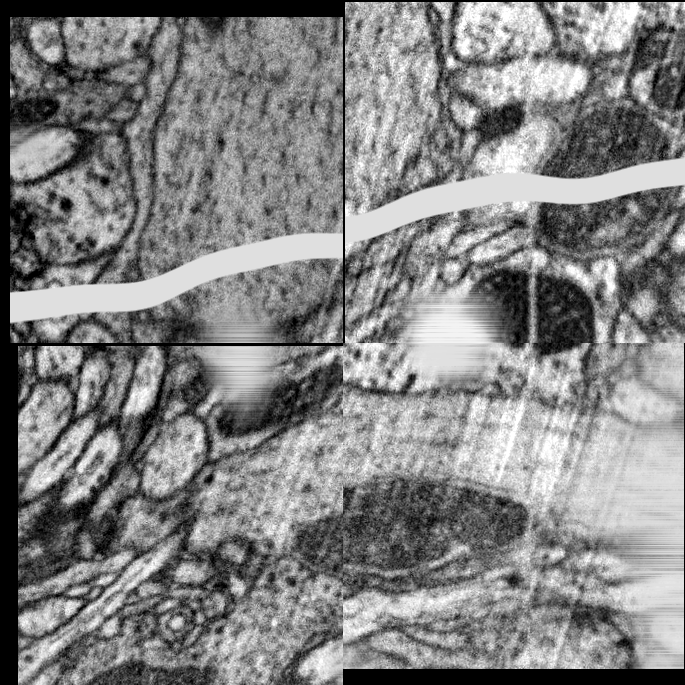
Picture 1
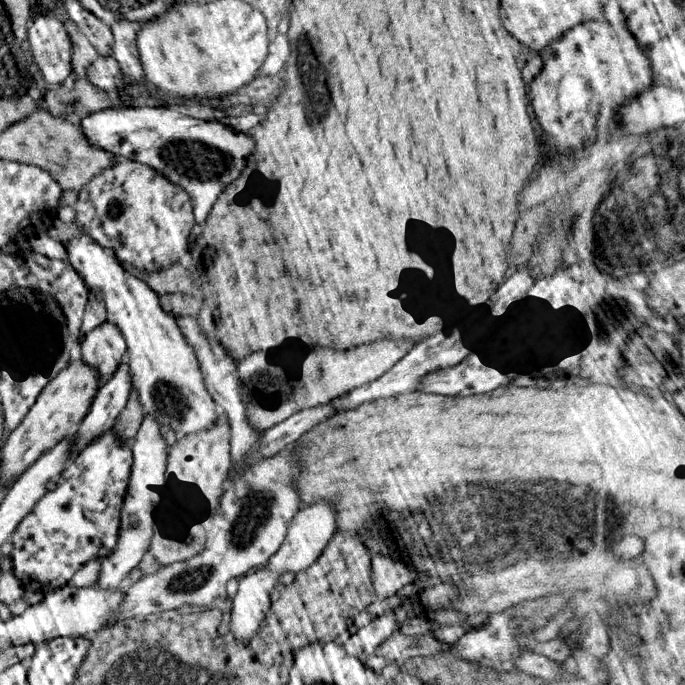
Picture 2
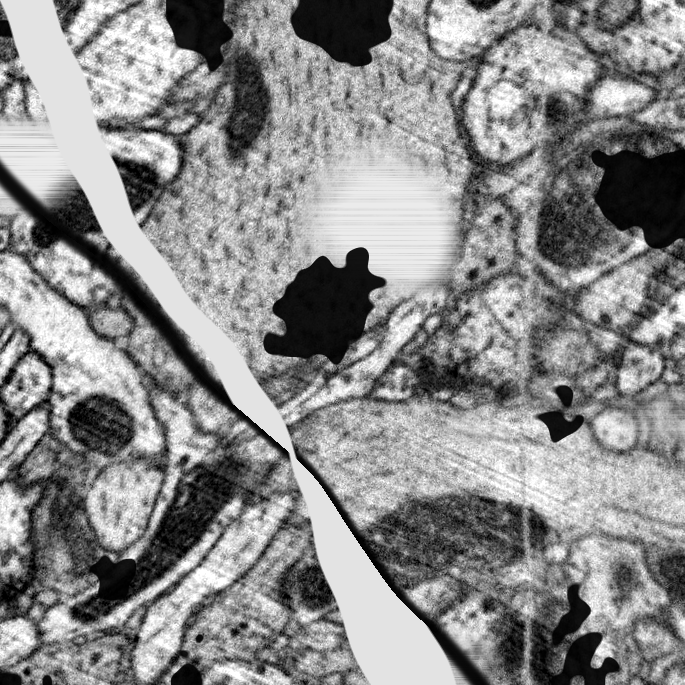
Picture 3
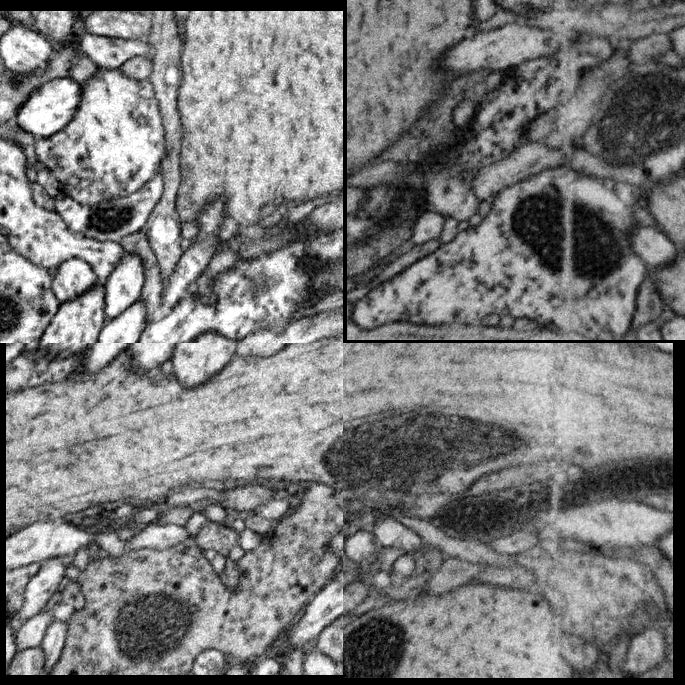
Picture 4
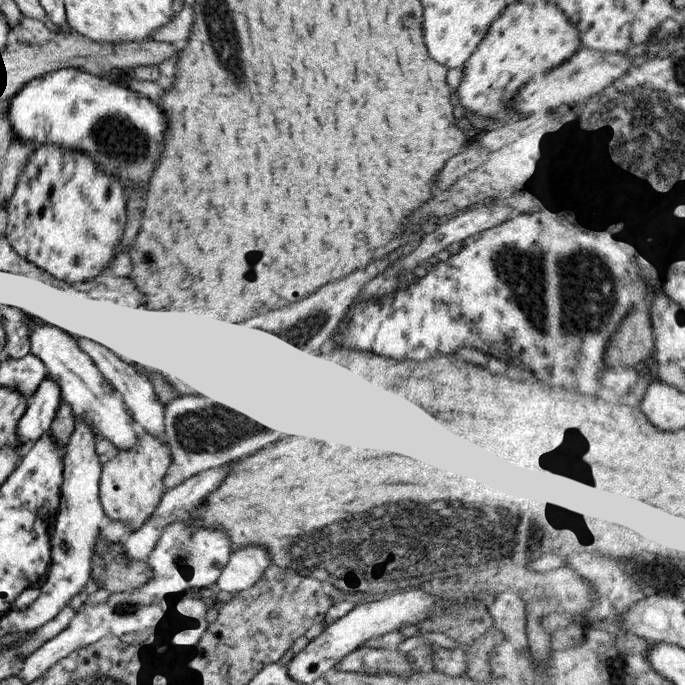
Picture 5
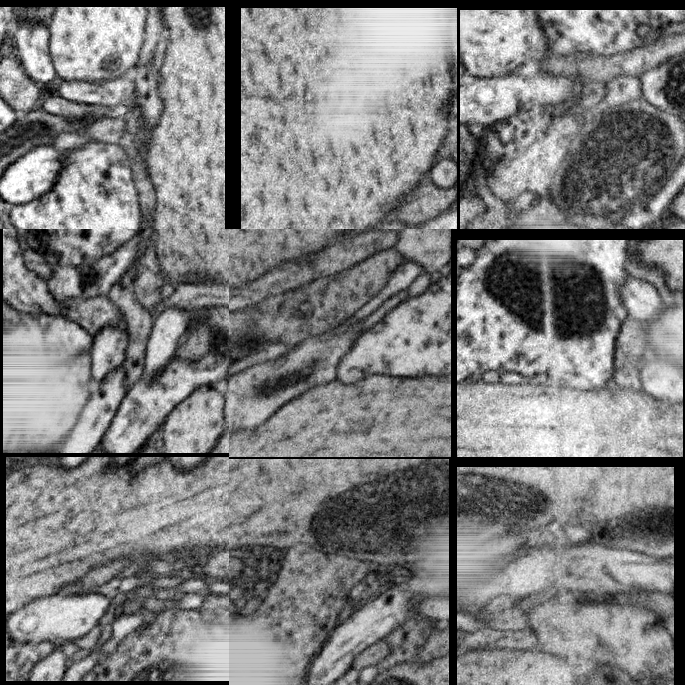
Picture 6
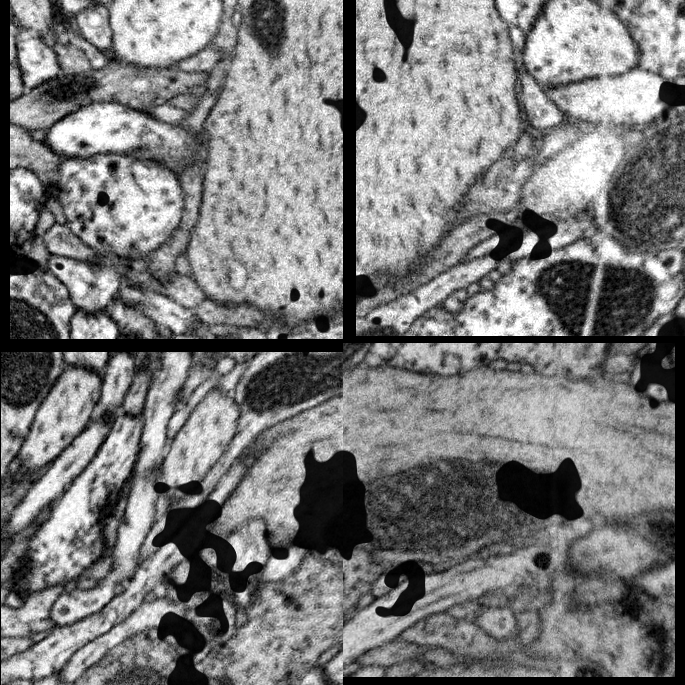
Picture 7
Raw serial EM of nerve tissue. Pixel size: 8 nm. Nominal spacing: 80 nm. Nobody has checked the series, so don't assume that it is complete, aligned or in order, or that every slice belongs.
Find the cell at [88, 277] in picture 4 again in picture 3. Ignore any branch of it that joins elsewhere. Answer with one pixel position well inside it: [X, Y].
[28, 386]

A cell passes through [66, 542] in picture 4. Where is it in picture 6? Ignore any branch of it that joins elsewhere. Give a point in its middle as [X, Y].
[60, 619]

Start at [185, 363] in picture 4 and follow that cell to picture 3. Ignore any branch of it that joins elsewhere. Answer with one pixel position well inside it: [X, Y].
[121, 501]

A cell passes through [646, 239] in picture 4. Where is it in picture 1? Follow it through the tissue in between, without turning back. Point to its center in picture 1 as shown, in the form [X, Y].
[633, 338]

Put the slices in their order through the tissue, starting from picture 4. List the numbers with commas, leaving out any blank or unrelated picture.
4, 6, 1, 7, 5, 2, 3

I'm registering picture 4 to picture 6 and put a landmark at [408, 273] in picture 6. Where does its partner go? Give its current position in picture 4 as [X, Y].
[433, 223]

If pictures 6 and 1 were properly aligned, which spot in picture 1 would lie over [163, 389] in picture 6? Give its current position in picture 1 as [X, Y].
[151, 409]

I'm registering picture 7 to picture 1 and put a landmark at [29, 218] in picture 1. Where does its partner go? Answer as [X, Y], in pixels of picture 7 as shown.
[68, 193]

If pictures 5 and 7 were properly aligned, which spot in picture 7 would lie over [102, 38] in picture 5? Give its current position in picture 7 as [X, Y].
[151, 72]

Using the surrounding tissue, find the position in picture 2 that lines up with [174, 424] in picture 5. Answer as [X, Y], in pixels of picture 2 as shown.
[241, 382]

